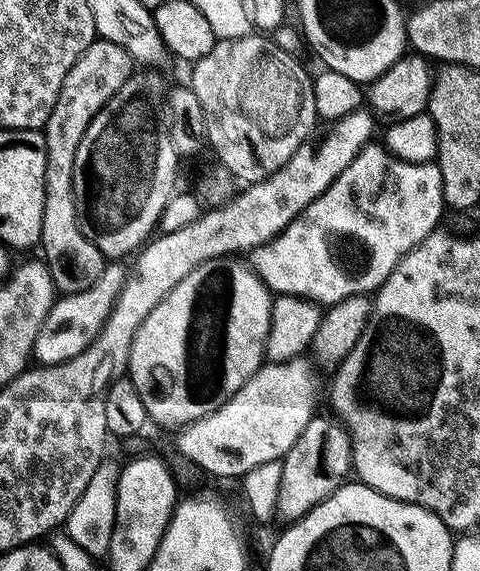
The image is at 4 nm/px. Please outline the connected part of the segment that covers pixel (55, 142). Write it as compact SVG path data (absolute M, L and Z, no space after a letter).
M95 40L72 64L68 76L64 76L64 84L60 88L60 96L56 96L56 108L52 108L52 116L48 116L44 127L46 135L46 167L44 168L44 228L40 228L41 257L50 269L55 291L59 295L78 294L86 290L104 272L108 259L84 236L78 223L76 200L72 188L72 168L76 160L76 148L80 148L80 140L84 140L84 132L88 132L88 124L116 96L116 92L135 73L136 63L133 58L120 48L120 44L112 44Z

